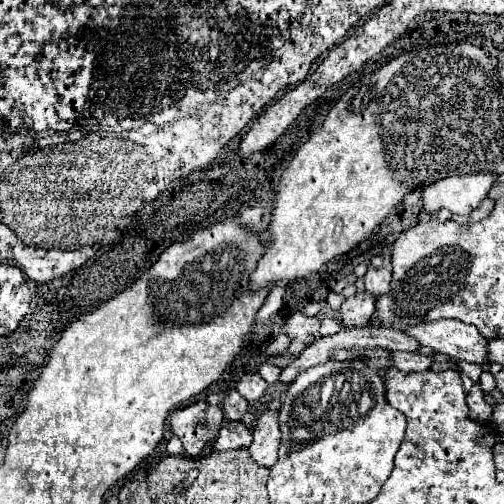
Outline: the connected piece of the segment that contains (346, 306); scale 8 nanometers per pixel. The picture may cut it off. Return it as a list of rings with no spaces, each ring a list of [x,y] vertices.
[[[368,291],[348,297],[340,307],[340,321],[344,327],[364,327],[374,313],[376,297]]]

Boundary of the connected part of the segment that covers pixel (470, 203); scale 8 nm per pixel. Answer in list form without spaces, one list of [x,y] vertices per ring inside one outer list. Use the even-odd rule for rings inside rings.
[[[474,173],[474,175],[446,177],[442,181],[436,181],[430,187],[426,187],[424,211],[434,213],[450,205],[452,213],[468,215],[488,195],[488,191],[494,185],[494,179],[496,177],[492,173]]]

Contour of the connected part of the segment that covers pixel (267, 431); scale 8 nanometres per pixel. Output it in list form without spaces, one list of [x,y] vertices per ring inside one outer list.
[[[276,411],[264,413],[260,417],[256,429],[252,431],[252,435],[254,435],[254,441],[248,447],[250,457],[260,467],[272,467],[278,461],[278,445],[280,445]]]

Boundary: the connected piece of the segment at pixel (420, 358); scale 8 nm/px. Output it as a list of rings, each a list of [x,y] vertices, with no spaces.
[[[398,351],[392,355],[394,367],[404,371],[404,373],[416,373],[416,371],[428,371],[430,365],[434,363],[434,353],[422,355],[422,353],[406,353]]]

